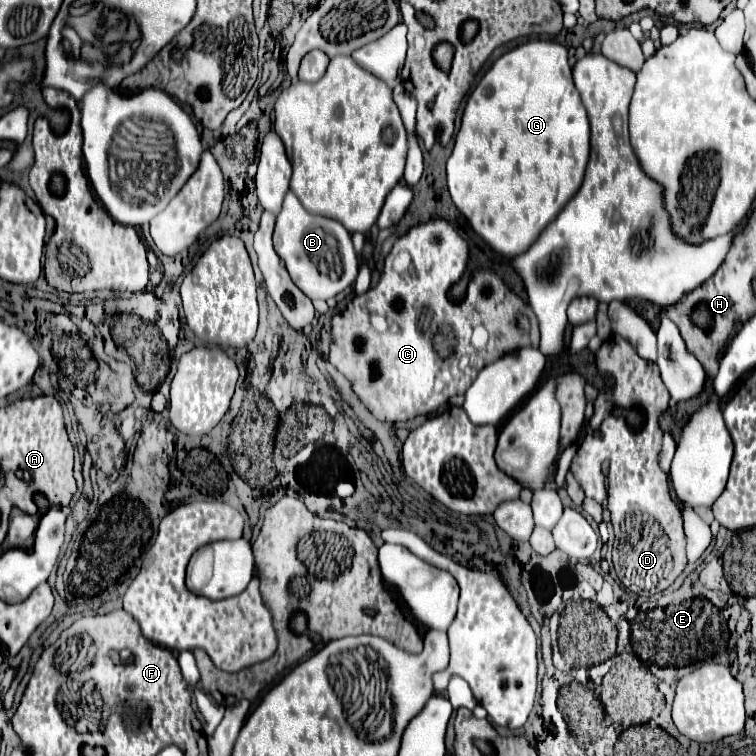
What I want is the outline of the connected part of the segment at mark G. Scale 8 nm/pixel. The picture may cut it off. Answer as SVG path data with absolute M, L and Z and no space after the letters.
M529 41L525 45L515 47L513 51L501 55L493 67L483 75L483 79L477 83L477 87L473 89L473 93L467 99L467 107L463 111L463 119L461 119L461 129L457 133L457 141L455 141L455 149L447 161L447 185L449 185L449 193L453 197L453 203L457 205L457 209L467 217L469 225L473 227L473 231L485 241L489 243L497 253L505 255L505 257L515 257L525 253L535 239L539 237L539 233L559 215L559 211L567 205L567 201L579 191L581 183L583 183L583 175L585 175L585 165L589 159L589 120L585 107L579 99L579 93L573 85L571 79L571 71L569 71L569 61L567 61L567 49L555 41Z

